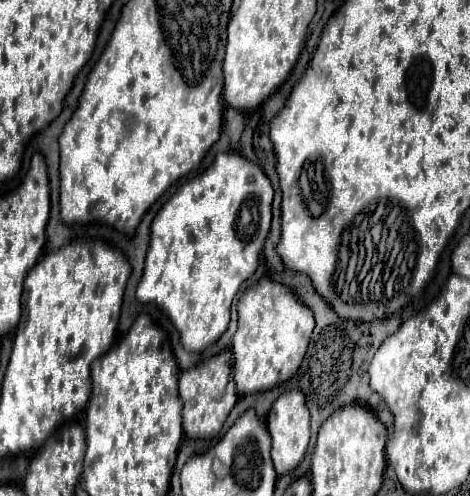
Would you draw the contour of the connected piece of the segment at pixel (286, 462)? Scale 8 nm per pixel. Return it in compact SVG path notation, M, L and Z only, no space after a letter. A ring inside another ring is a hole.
M291 391L291 393L283 393L271 407L269 415L267 415L267 429L273 437L273 449L271 449L271 457L275 463L275 471L279 475L293 471L307 447L309 447L309 409L305 405L305 395L301 391Z

